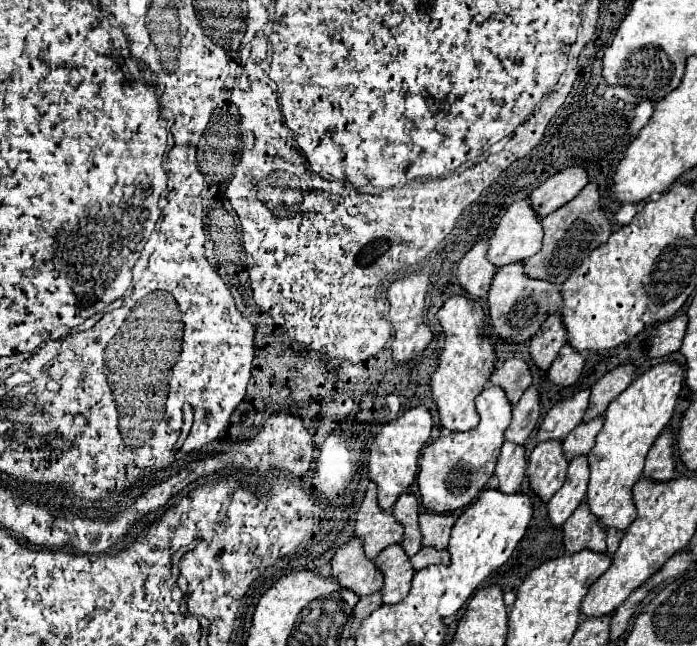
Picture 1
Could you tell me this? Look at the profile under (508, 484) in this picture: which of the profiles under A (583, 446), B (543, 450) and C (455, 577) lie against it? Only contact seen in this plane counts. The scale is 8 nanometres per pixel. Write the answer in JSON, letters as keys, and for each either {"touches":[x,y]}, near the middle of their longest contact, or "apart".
{"A":"apart","B":{"touches":[526,467]},"C":{"touches":[506,493]}}

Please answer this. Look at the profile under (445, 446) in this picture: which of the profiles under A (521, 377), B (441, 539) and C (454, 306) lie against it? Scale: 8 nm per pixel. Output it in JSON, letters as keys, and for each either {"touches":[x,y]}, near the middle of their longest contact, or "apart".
{"A":{"touches":[503,390]},"B":{"touches":[438,513]},"C":{"touches":[475,410]}}

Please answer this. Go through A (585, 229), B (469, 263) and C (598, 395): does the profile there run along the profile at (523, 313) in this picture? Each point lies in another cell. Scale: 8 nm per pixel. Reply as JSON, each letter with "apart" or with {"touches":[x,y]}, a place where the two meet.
{"A":{"touches":[536,278]},"B":{"touches":[490,283]},"C":"apart"}

